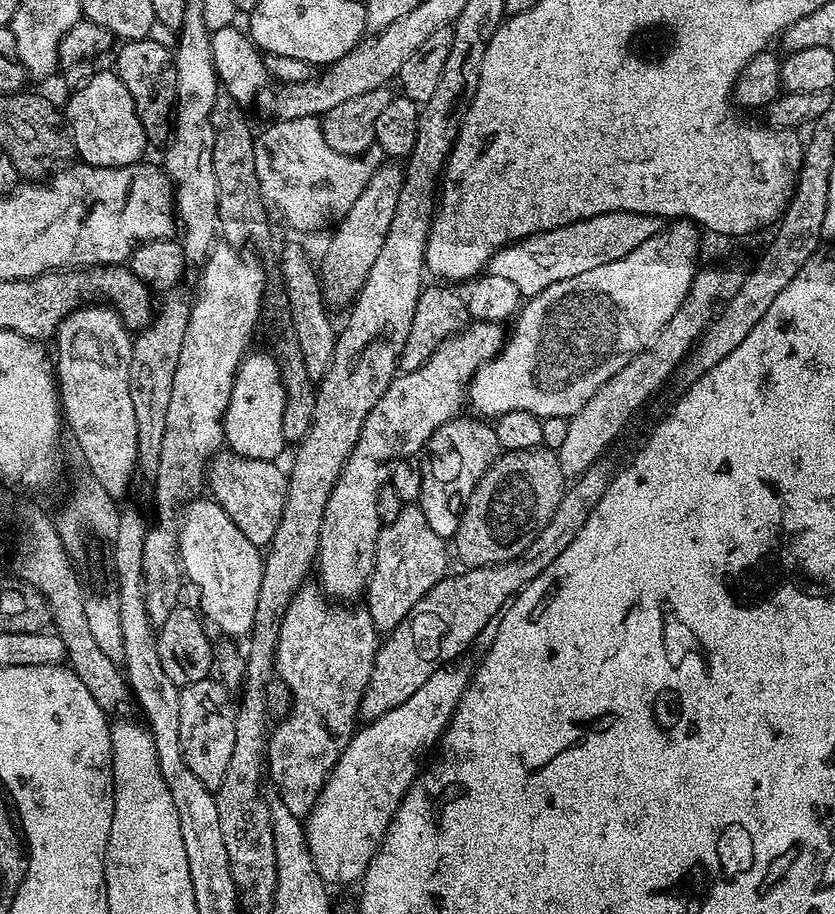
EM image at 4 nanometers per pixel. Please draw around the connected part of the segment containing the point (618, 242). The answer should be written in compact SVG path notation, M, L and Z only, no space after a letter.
M629 212L598 214L549 232L537 232L505 248L498 248L489 258L486 272L514 282L521 297L531 298L554 282L574 278L574 274L582 274L582 270L590 270L594 266L602 266L607 260L617 260L630 254L630 250L646 242L646 238L657 230L657 221L651 216L632 216Z

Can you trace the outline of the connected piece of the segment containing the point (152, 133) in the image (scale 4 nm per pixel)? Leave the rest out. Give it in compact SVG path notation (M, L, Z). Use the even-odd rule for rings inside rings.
M150 39L130 40L119 45L120 53L116 56L114 71L116 77L130 90L138 118L153 145L163 145L169 139L172 117L176 106L175 62L173 53L166 46Z

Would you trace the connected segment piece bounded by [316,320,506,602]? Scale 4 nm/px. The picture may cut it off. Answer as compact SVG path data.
M478 320L469 323L468 327L463 332L457 332L455 336L446 338L438 346L438 350L434 350L434 354L430 354L430 358L422 366L418 366L416 370L410 370L409 372L400 372L393 376L390 386L386 386L386 392L382 394L382 398L378 398L378 402L374 402L374 410L370 410L370 414L366 414L366 422L362 426L362 434L358 434L358 442L354 446L354 450L350 454L350 458L342 466L342 474L338 478L338 482L334 482L334 490L330 490L330 498L326 498L326 514L322 514L322 530L320 531L320 545L316 551L316 558L318 561L318 572L320 568L320 580L318 579L319 587L322 589L325 596L331 598L336 602L356 602L356 600L365 595L368 580L372 577L372 571L374 570L374 558L376 557L376 543L378 542L378 534L382 527L381 520L377 511L377 499L378 490L382 489L382 486L389 483L392 479L392 467L398 460L406 460L415 457L417 454L427 445L429 438L434 434L434 430L440 424L444 424L447 420L453 419L461 411L461 404L465 401L466 393L468 390L468 384L472 381L473 374L484 365L487 360L492 360L500 352L500 349L504 347L504 341L506 339L506 332L500 324L491 324L485 320Z

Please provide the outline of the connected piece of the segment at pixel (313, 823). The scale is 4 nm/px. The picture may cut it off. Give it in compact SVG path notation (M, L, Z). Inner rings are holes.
M449 662L434 674L430 674L428 681L418 690L414 690L414 694L410 694L410 698L406 698L402 706L383 712L378 719L367 721L366 726L353 732L346 750L342 750L328 781L324 783L324 789L318 794L314 806L303 821L314 866L320 877L329 885L355 885L363 877L368 863L372 861L374 854L380 851L380 841L384 839L390 822L396 816L402 798L422 771L420 759L427 754L428 747L431 744L433 747L448 729L454 710L462 694L468 689L469 679L470 668L467 668L464 662Z

